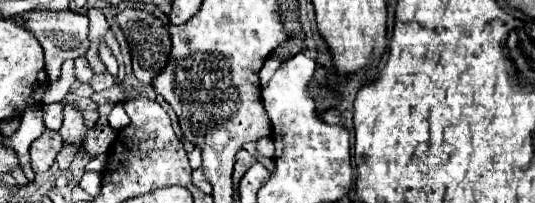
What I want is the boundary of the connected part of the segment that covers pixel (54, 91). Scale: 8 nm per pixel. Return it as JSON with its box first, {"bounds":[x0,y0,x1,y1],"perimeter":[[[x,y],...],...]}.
{"bounds":[42,60,74,105],"perimeter":[[[65,60],[62,64],[62,78],[49,84],[42,99],[43,105],[48,105],[63,100],[74,83],[74,72],[72,72],[72,60]]]}

